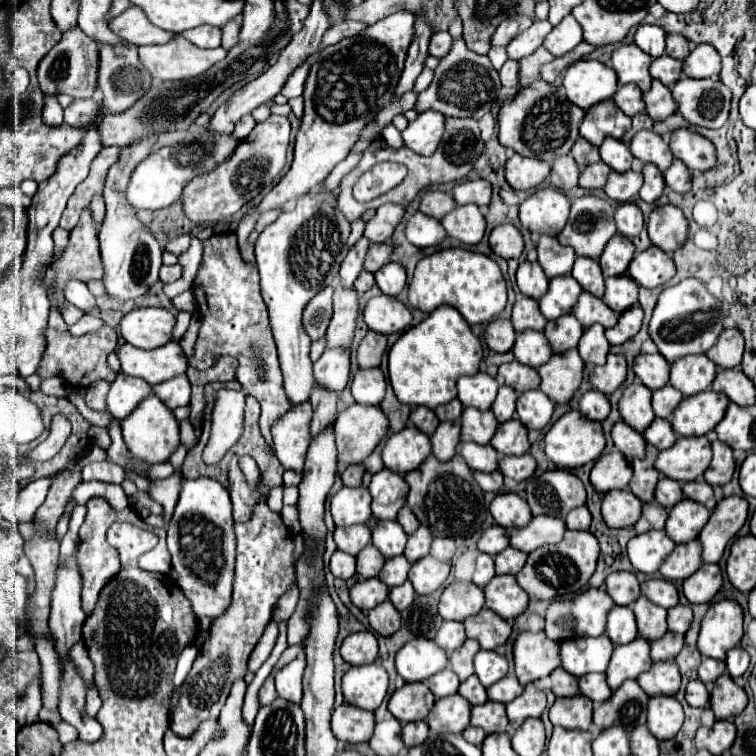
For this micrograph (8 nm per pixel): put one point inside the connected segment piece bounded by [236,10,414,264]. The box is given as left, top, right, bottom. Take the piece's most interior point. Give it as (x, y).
(350, 82)

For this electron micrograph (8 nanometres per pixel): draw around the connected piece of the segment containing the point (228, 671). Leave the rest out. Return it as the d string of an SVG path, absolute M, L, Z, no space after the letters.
M260 496L256 508L248 522L236 524L238 554L236 554L236 582L232 602L226 608L226 614L220 614L212 620L210 634L196 656L196 662L180 686L180 698L170 712L170 728L182 736L190 738L200 726L200 722L218 718L220 708L224 706L232 682L246 674L246 664L250 652L258 644L264 628L272 620L274 606L282 594L294 586L294 540L290 528L284 524L282 516L272 512L266 504L266 496Z

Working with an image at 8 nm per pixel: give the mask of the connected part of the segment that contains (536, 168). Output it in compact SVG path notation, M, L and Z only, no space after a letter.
M514 154L506 162L506 180L514 190L530 190L540 186L550 174L550 164Z

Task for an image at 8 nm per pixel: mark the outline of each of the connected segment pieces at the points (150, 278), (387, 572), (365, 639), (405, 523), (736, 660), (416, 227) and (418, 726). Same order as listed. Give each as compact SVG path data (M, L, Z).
M150 134L150 138L142 138L142 142L134 142L134 146L124 146L118 154L118 162L110 166L106 176L106 218L100 228L100 252L106 270L102 280L106 294L118 300L134 300L146 294L158 280L158 270L162 266L162 250L158 246L158 240L154 238L150 228L138 220L134 206L126 202L126 186L130 182L130 174L134 172L134 166L138 166L138 162L142 162L152 152L158 136L160 134Z
M394 556L394 558L388 558L382 572L380 572L380 580L386 582L386 586L400 586L406 582L408 578L408 572L410 572L410 562L404 558L404 556Z
M368 630L350 634L344 638L340 654L348 664L372 664L378 656L376 636Z
M404 506L400 512L398 512L398 524L404 528L404 532L406 534L412 534L414 530L418 530L418 526L420 526L420 522L416 520L416 516L412 514L412 510L408 508L408 506Z
M732 648L728 650L728 658L726 658L726 670L732 678L738 678L742 676L746 670L748 670L748 664L750 664L750 656L744 648Z
M416 212L406 224L406 238L418 248L436 246L444 240L444 236L446 232L442 230L440 220L434 220L422 212Z
M424 720L422 722L408 722L408 724L404 724L404 728L402 728L402 740L404 740L406 748L418 746L426 738L428 738L428 724Z

